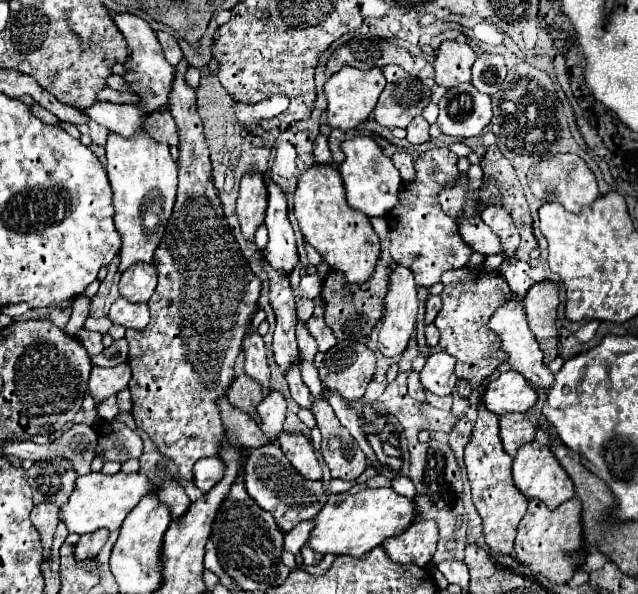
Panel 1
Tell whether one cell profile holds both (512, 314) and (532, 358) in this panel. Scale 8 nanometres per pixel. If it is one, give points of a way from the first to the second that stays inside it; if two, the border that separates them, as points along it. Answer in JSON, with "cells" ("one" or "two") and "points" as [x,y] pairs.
{"cells":"one","points":[[517,338]]}

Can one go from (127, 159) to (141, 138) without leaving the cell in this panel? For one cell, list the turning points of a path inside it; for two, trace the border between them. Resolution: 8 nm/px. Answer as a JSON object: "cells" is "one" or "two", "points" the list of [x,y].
{"cells":"one","points":[[140,152]]}

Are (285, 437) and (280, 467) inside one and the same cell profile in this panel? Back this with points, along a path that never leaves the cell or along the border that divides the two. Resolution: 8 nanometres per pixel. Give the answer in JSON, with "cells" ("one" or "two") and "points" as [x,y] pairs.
{"cells":"two","points":[[277,443],[280,445],[284,456],[292,464],[293,469],[296,469],[304,478],[322,480]]}

